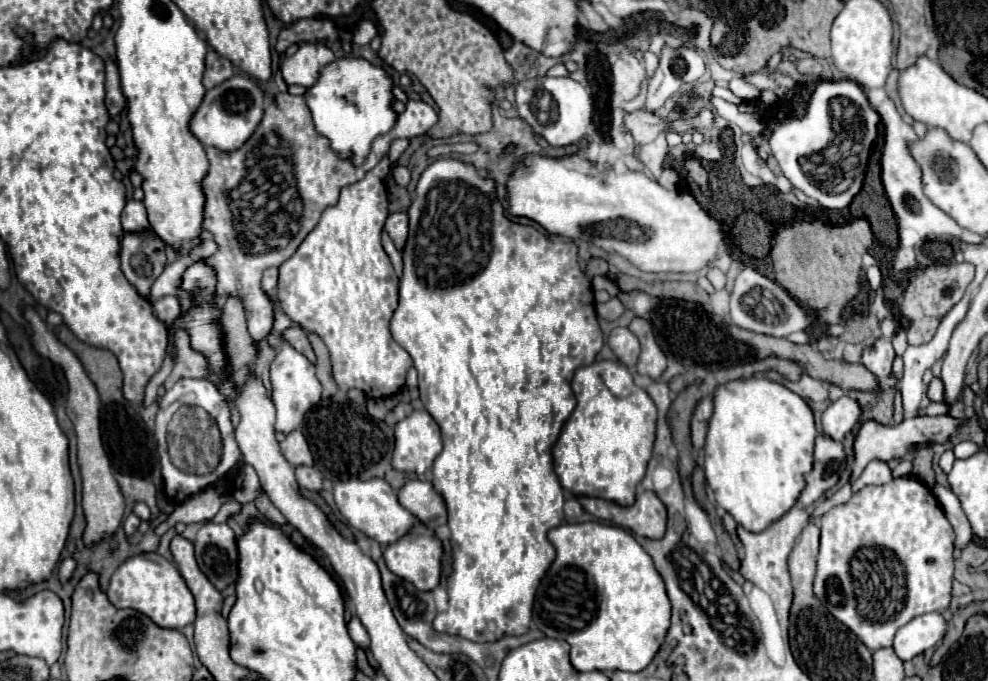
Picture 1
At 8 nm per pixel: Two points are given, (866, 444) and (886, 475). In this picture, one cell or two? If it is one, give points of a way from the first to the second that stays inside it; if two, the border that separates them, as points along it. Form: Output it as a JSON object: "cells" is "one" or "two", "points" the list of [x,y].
{"cells":"two","points":[[851,483],[860,476],[863,469],[872,460],[885,460],[889,462]]}

